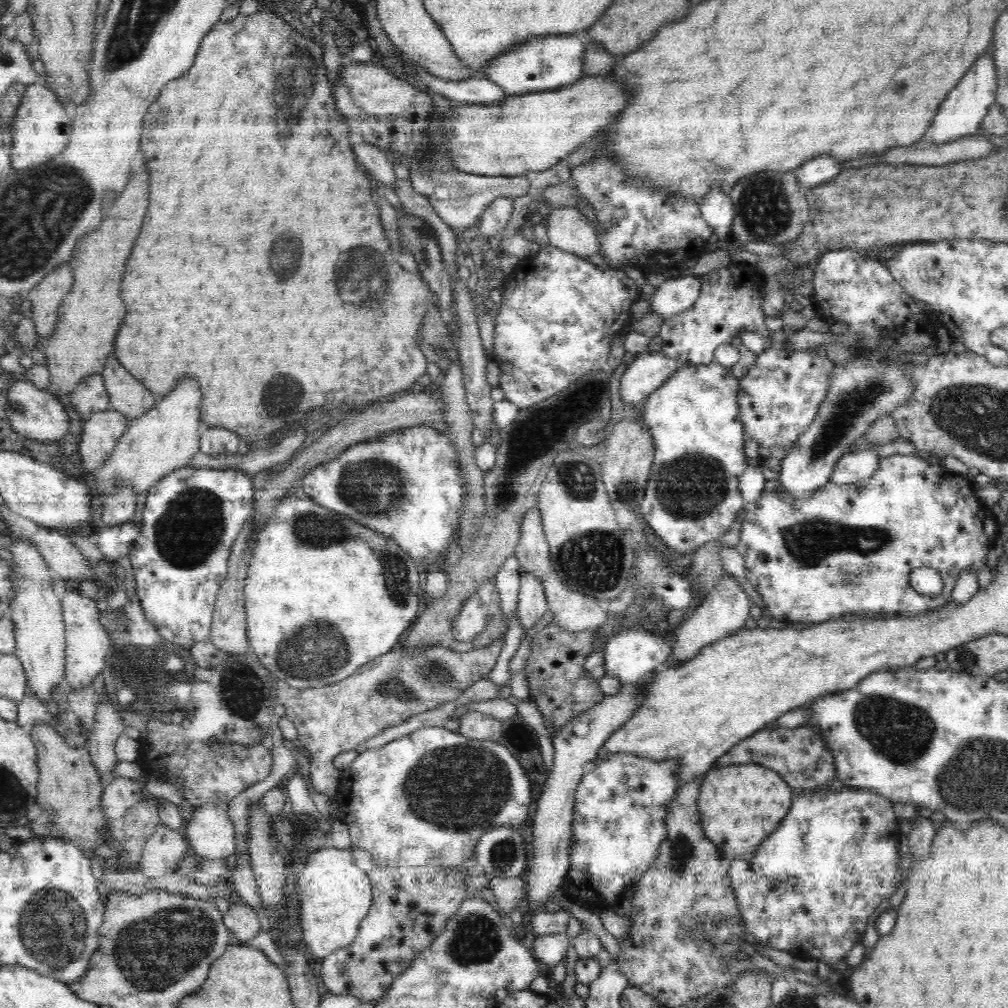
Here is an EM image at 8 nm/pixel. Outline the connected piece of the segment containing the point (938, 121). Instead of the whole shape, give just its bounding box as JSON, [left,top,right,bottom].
[925,52,997,144]

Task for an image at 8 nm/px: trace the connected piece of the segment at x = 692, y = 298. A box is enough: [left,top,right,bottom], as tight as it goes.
[649,276,701,319]

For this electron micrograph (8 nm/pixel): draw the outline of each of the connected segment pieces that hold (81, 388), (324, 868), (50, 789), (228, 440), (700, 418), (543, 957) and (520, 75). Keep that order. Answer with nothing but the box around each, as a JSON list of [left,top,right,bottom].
[[70,375,109,419],[295,848,372,960],[28,724,108,850],[199,426,244,454],[627,360,750,557],[531,932,571,968],[484,34,587,96]]

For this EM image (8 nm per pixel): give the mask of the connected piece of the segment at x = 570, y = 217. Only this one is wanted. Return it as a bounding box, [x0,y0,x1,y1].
[545,206,600,258]

